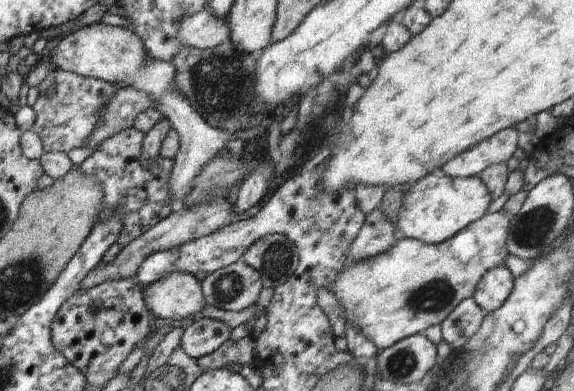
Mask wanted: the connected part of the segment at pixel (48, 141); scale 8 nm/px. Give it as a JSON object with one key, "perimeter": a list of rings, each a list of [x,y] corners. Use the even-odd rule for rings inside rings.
{"perimeter":[[[51,67],[38,88],[39,95],[32,106],[35,122],[30,130],[41,138],[45,153],[61,151],[67,154],[73,148],[88,146],[87,142],[95,130],[95,124],[99,122],[103,108],[117,90],[125,88],[125,84],[109,84]],[[49,88],[53,88],[55,94],[49,94]]]}

